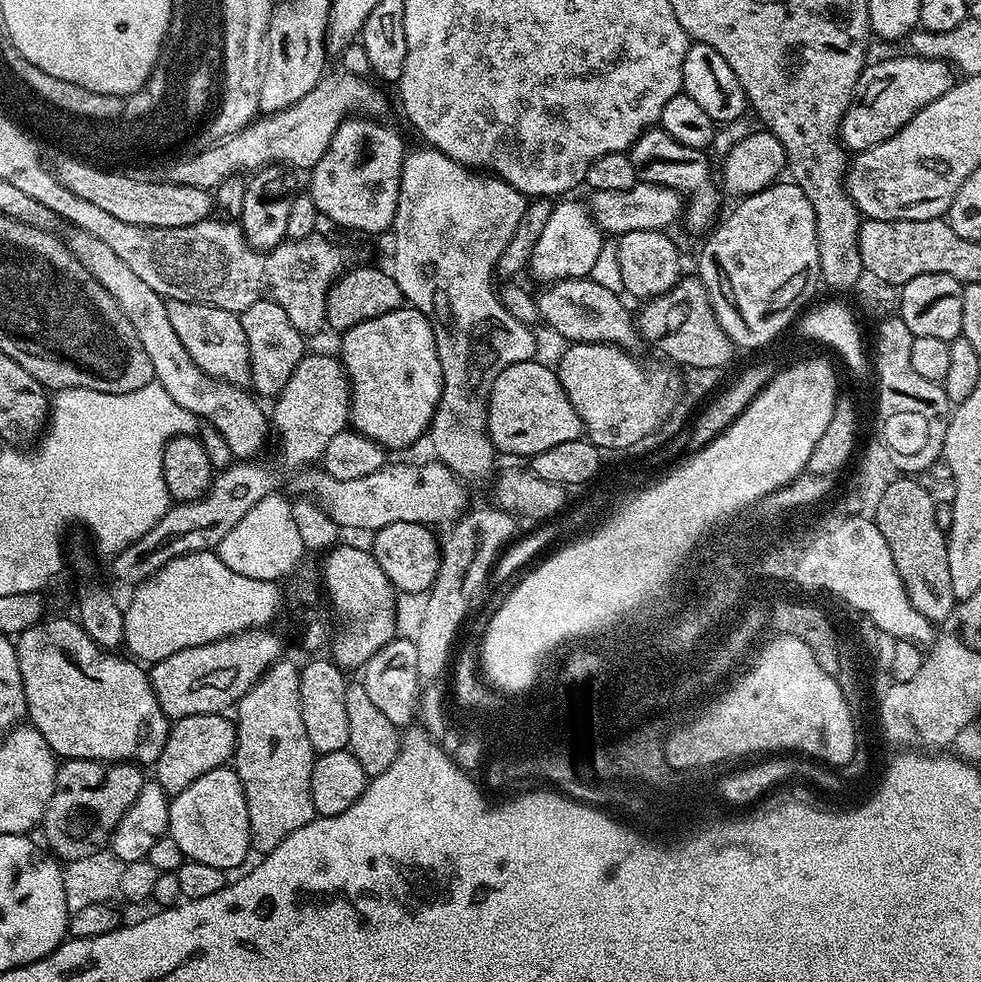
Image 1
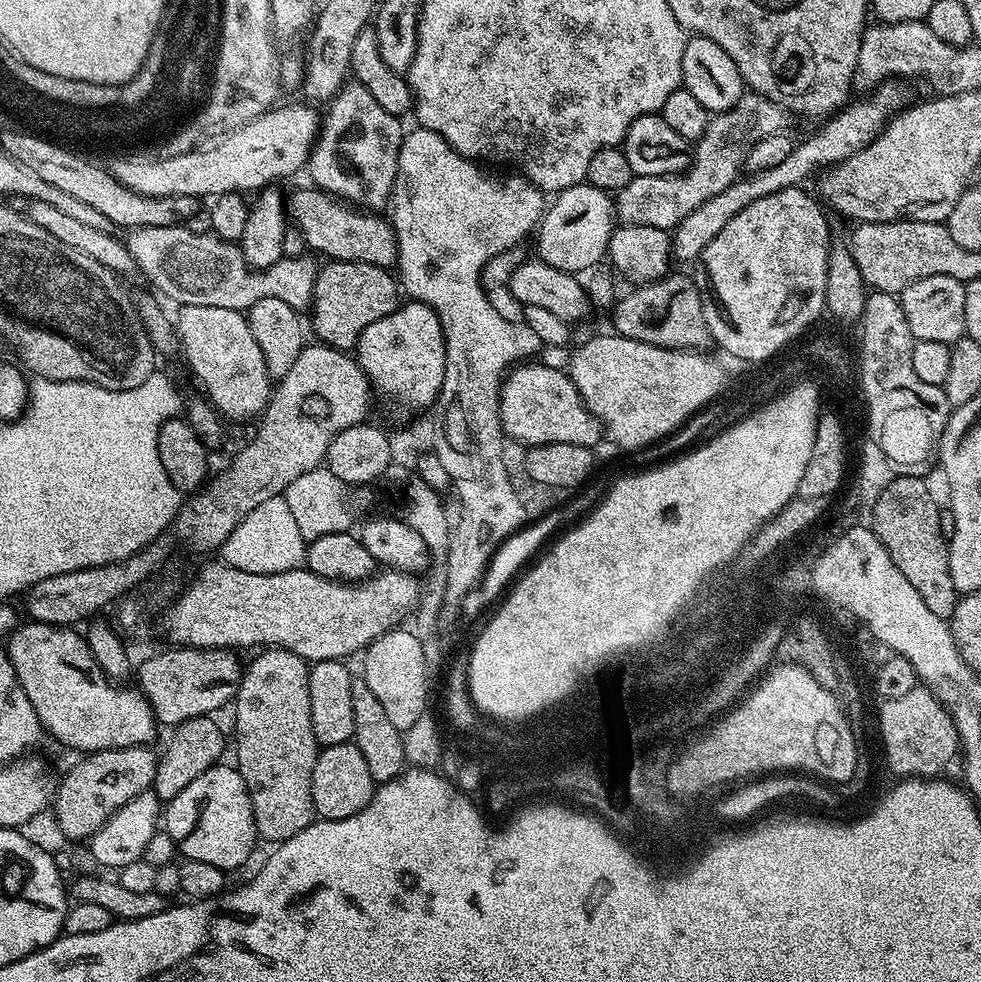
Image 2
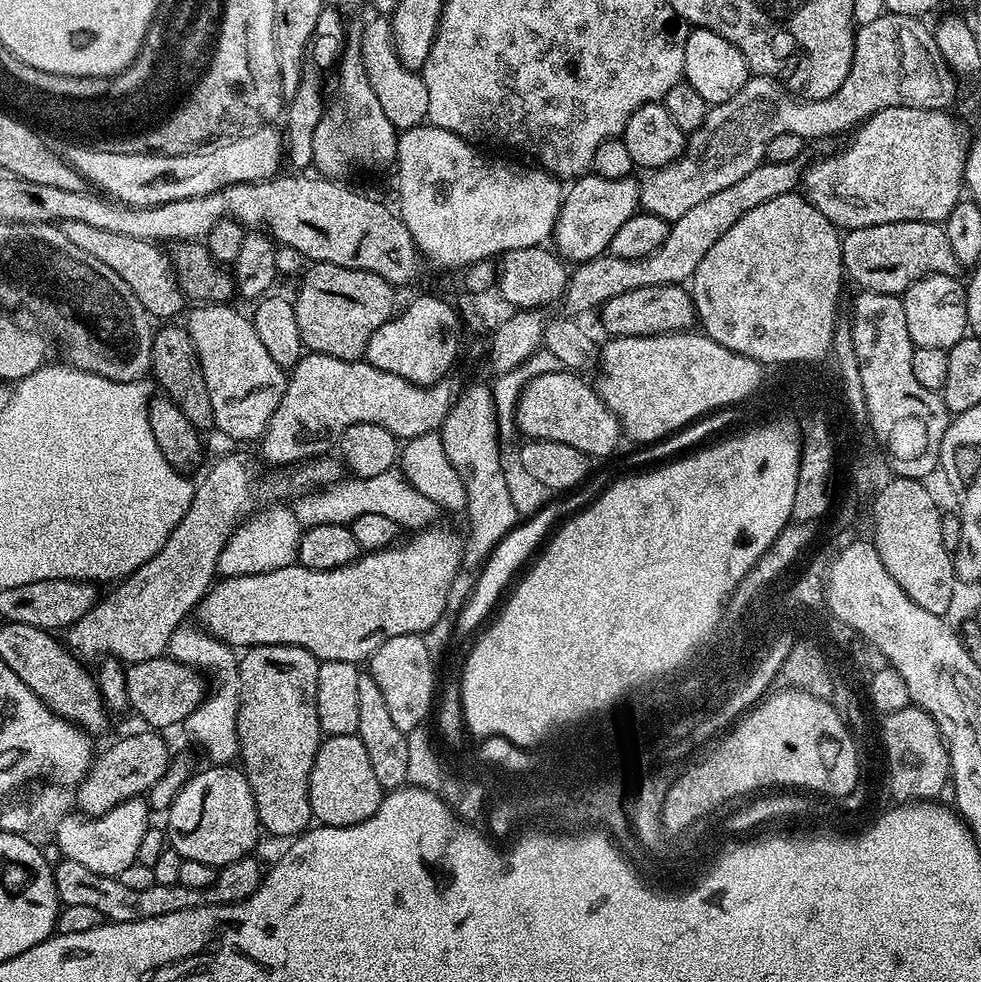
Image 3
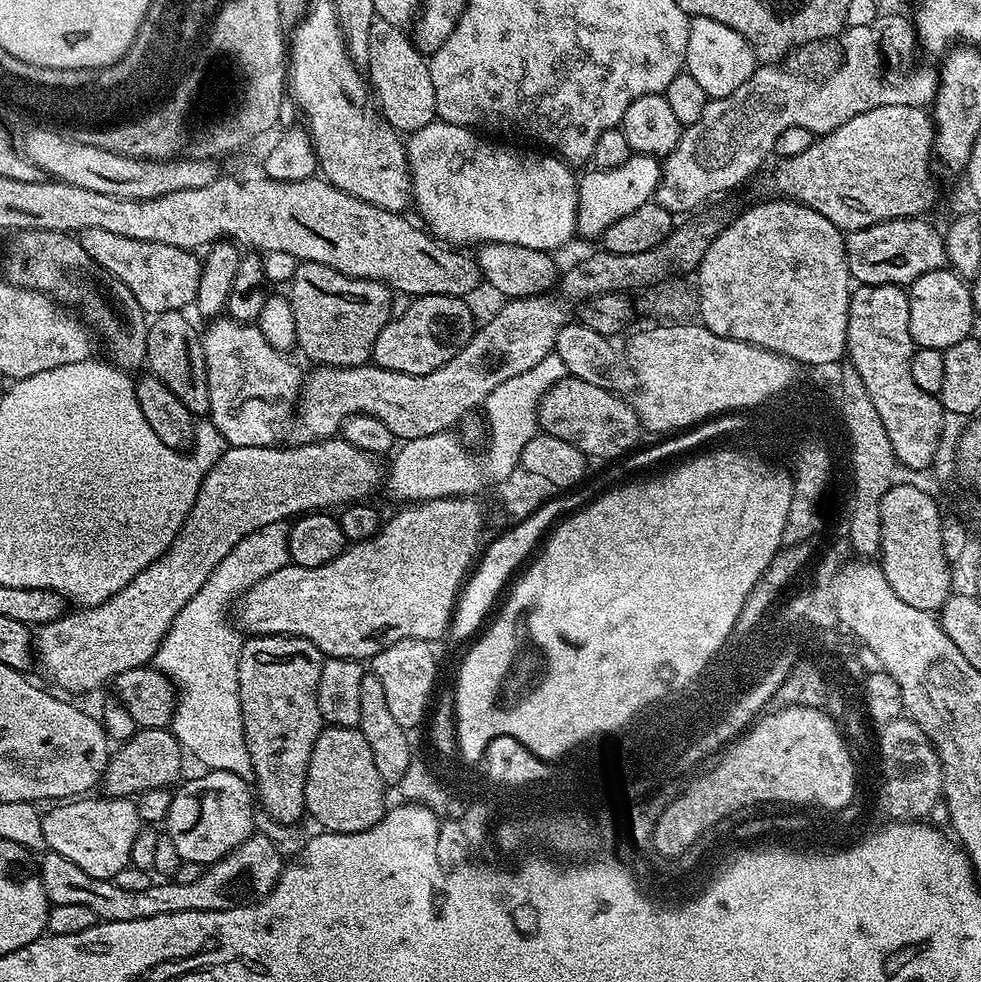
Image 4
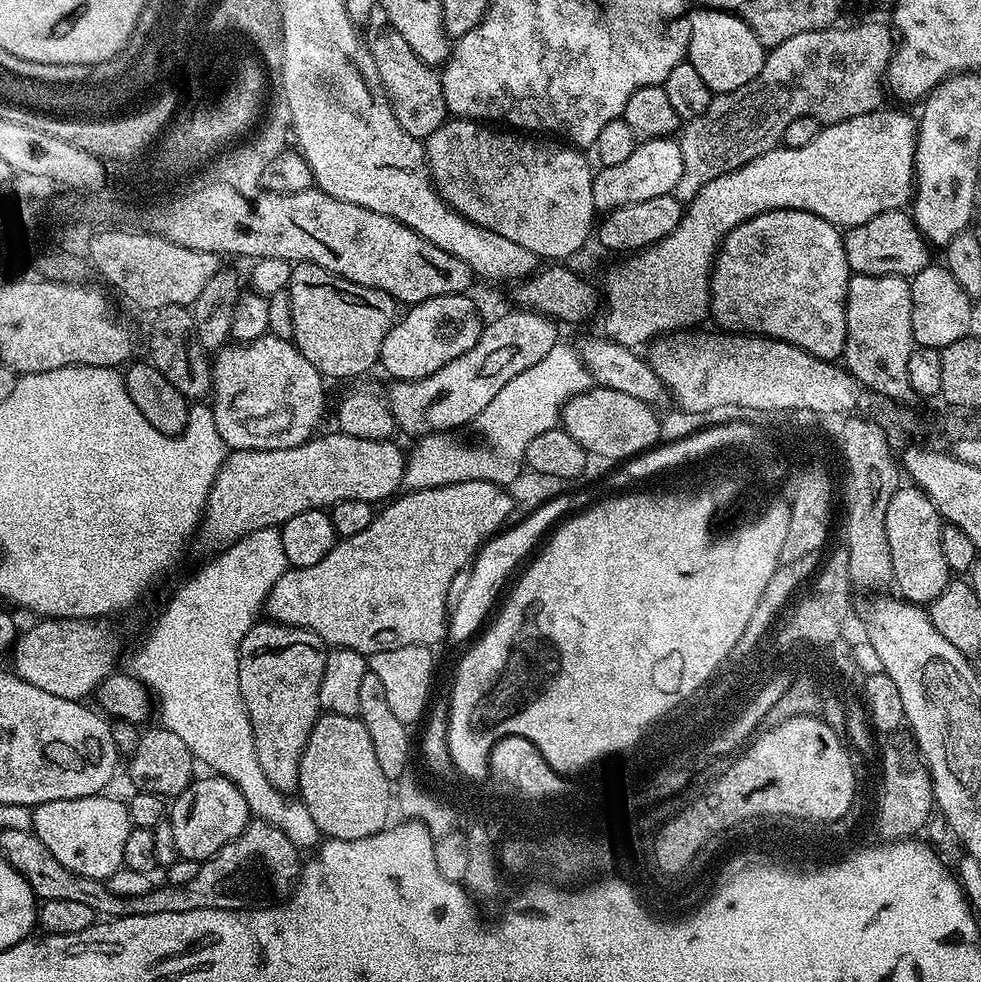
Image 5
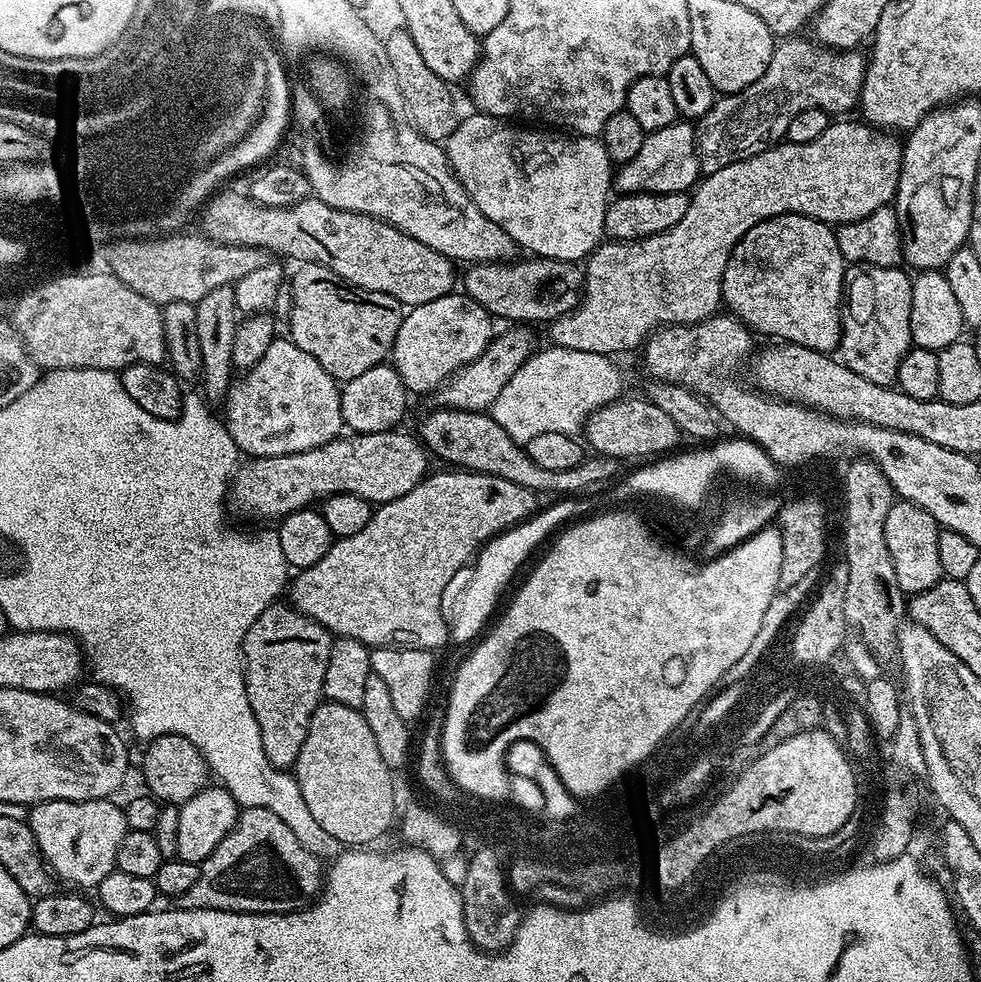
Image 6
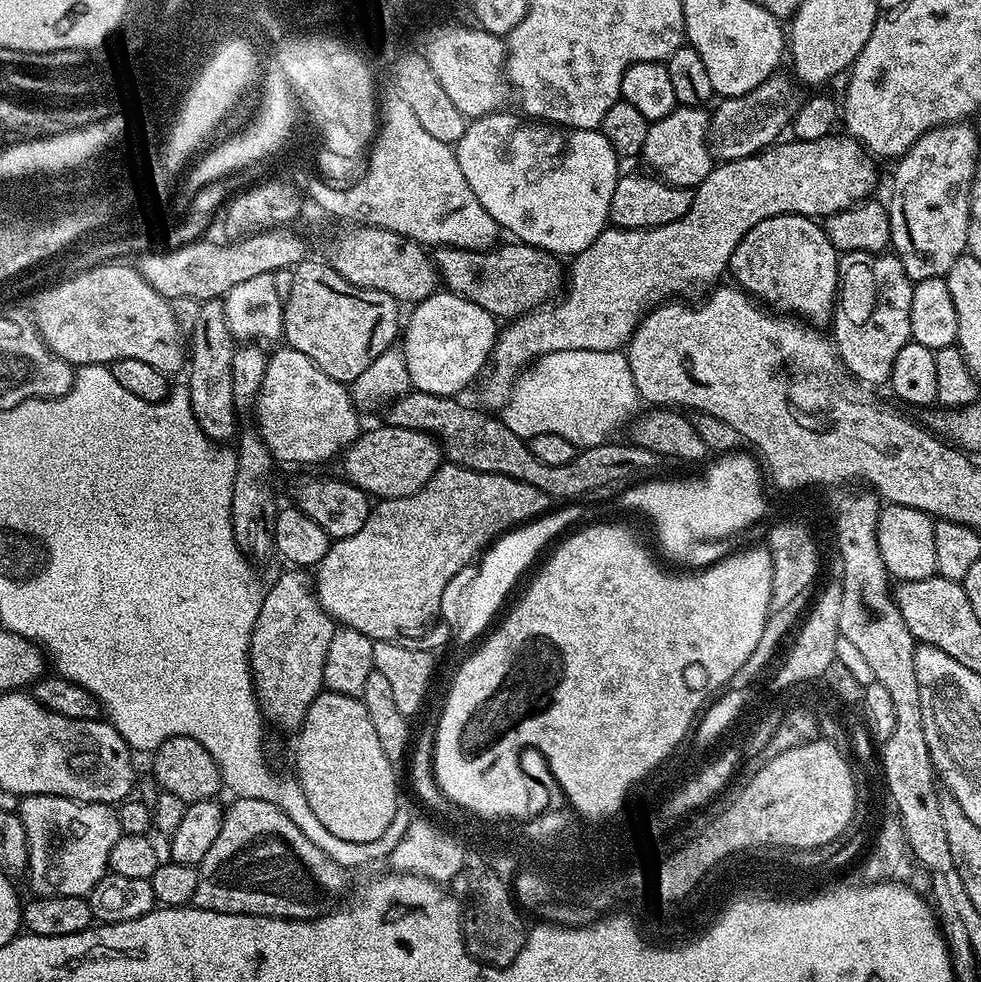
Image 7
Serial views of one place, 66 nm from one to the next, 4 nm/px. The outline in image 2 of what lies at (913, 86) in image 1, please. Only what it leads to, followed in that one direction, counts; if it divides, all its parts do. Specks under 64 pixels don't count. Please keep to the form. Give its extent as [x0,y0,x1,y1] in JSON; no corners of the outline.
[672,78,909,261]

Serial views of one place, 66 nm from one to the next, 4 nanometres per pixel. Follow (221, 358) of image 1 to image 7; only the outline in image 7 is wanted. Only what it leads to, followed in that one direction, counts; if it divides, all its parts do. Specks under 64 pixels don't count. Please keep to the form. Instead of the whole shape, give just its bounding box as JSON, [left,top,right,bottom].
[255,346,362,464]

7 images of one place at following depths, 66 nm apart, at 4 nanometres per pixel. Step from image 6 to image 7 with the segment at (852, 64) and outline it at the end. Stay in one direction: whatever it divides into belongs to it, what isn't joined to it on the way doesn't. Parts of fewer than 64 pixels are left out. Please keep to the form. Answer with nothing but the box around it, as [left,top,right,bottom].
[708,74,802,161]

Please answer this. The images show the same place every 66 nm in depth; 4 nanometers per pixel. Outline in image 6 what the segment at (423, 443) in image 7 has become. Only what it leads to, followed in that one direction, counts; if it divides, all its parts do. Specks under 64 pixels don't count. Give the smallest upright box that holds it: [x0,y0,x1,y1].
[227,431,430,522]

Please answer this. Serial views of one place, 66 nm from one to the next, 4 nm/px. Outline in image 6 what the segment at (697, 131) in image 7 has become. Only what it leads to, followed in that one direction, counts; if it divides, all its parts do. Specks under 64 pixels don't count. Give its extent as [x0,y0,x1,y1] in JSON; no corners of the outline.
[614,122,701,193]

